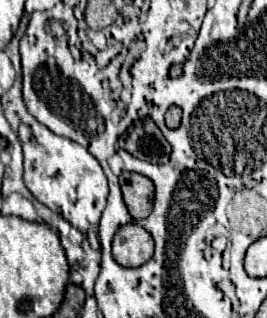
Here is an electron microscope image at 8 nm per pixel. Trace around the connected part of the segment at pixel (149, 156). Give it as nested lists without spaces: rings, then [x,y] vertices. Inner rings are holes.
[[[145,117],[145,121],[135,121],[127,127],[127,131],[119,137],[119,147],[127,149],[137,159],[149,163],[167,163],[171,145],[161,135],[157,125]]]

